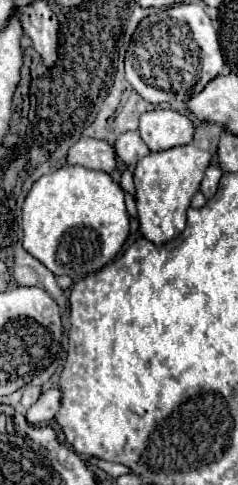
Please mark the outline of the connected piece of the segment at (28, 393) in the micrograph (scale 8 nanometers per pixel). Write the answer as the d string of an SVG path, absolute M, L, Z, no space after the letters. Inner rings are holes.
M28 385L26 389L24 389L24 395L22 395L22 407L24 409L28 409L38 397L40 397L40 393L42 393L42 387L34 387L34 385Z

